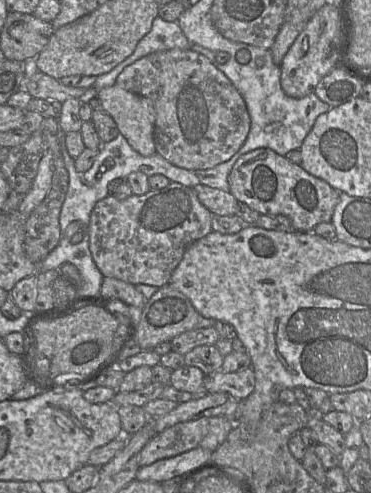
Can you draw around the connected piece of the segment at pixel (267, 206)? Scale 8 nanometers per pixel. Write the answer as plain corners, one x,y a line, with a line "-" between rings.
257,148
243,154
228,176
229,192
260,215
285,216
296,232
312,232
316,225
330,222
340,191
326,181
309,174
269,148

